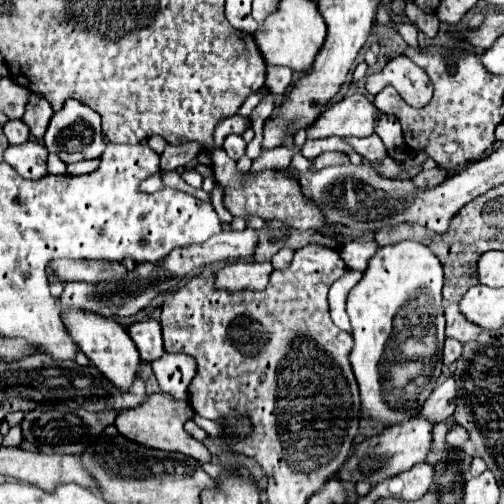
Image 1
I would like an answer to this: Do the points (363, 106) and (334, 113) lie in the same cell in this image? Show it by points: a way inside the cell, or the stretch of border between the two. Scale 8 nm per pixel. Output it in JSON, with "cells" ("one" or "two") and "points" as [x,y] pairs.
{"cells":"one","points":[[349,112]]}

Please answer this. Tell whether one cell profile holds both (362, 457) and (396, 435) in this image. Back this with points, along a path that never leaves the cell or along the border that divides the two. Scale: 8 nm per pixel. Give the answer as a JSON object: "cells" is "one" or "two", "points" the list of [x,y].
{"cells":"one","points":[[379,451]]}

